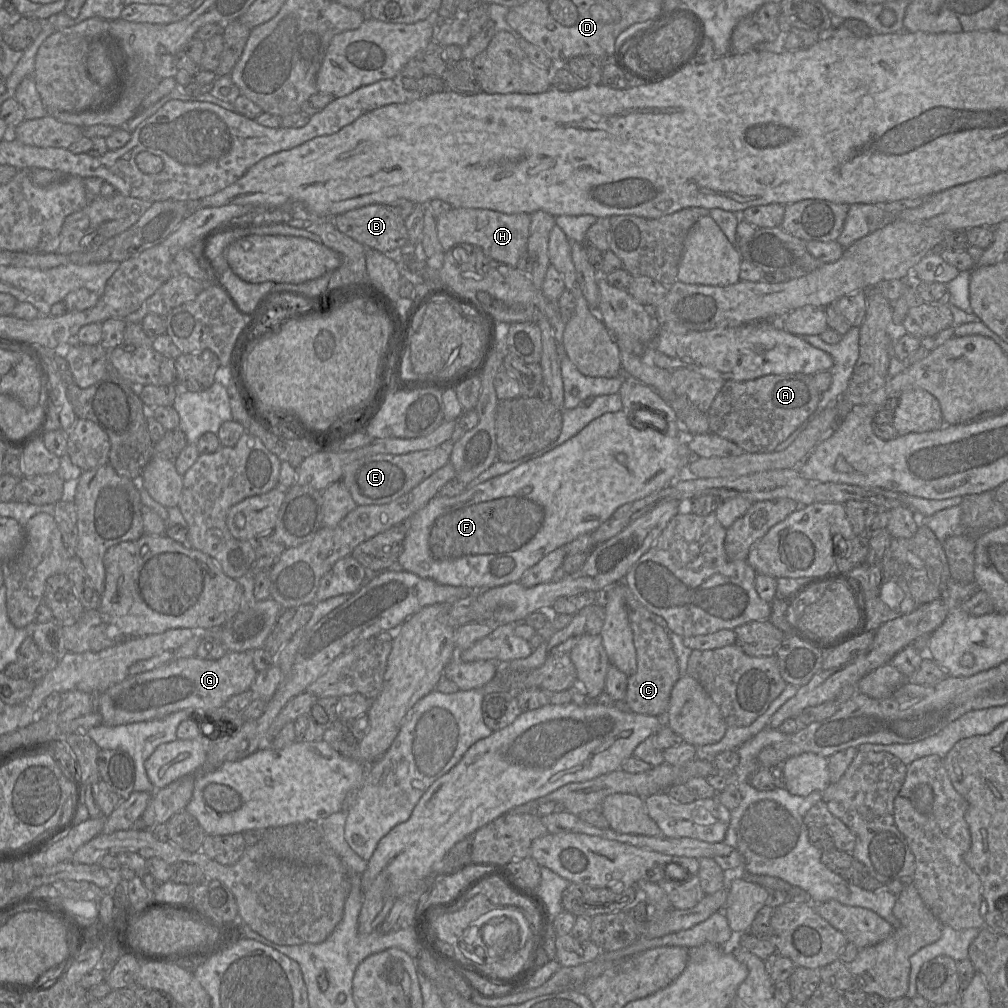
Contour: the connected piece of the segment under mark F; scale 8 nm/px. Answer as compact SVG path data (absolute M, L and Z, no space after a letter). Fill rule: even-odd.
M621 409L617 412L605 413L591 421L578 434L568 439L553 450L541 457L522 463L509 472L490 478L489 480L465 489L461 494L453 497L436 495L424 507L418 510L407 520L407 533L403 542L402 552L397 560L397 567L403 571L412 572L422 578L432 579L437 583L452 586L466 586L477 590L494 588L519 582L526 570L538 563L544 556L558 547L564 546L577 537L592 533L602 523L610 519L617 508L625 503L633 503L662 488L672 484L678 478L686 476L686 468L693 459L693 454L686 443L686 432L676 437L670 437L659 430L669 427L666 420L656 418L638 422L631 418L629 410Z

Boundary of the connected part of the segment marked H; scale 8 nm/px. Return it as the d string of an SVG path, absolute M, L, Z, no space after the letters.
M452 208L436 219L437 236L446 251L459 244L477 246L489 258L516 267L520 257L527 252L530 233L530 215L506 214L483 208Z

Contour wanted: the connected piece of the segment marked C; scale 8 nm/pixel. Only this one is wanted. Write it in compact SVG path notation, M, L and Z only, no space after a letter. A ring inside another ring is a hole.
M629 611L629 623L636 649L637 671L627 679L625 706L636 714L659 716L666 713L672 689L680 679L678 660L670 632L637 612Z

